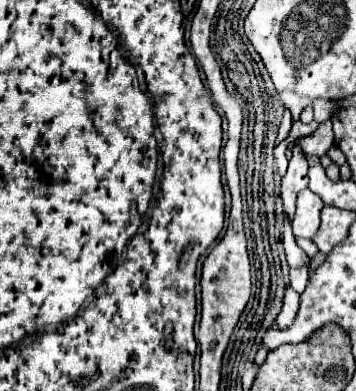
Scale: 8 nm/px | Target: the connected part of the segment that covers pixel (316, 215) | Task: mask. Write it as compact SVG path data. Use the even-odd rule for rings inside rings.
M308 188L300 192L296 200L296 214L292 220L294 226L294 236L304 236L312 238L320 226L320 210L324 208L320 196L310 192Z

